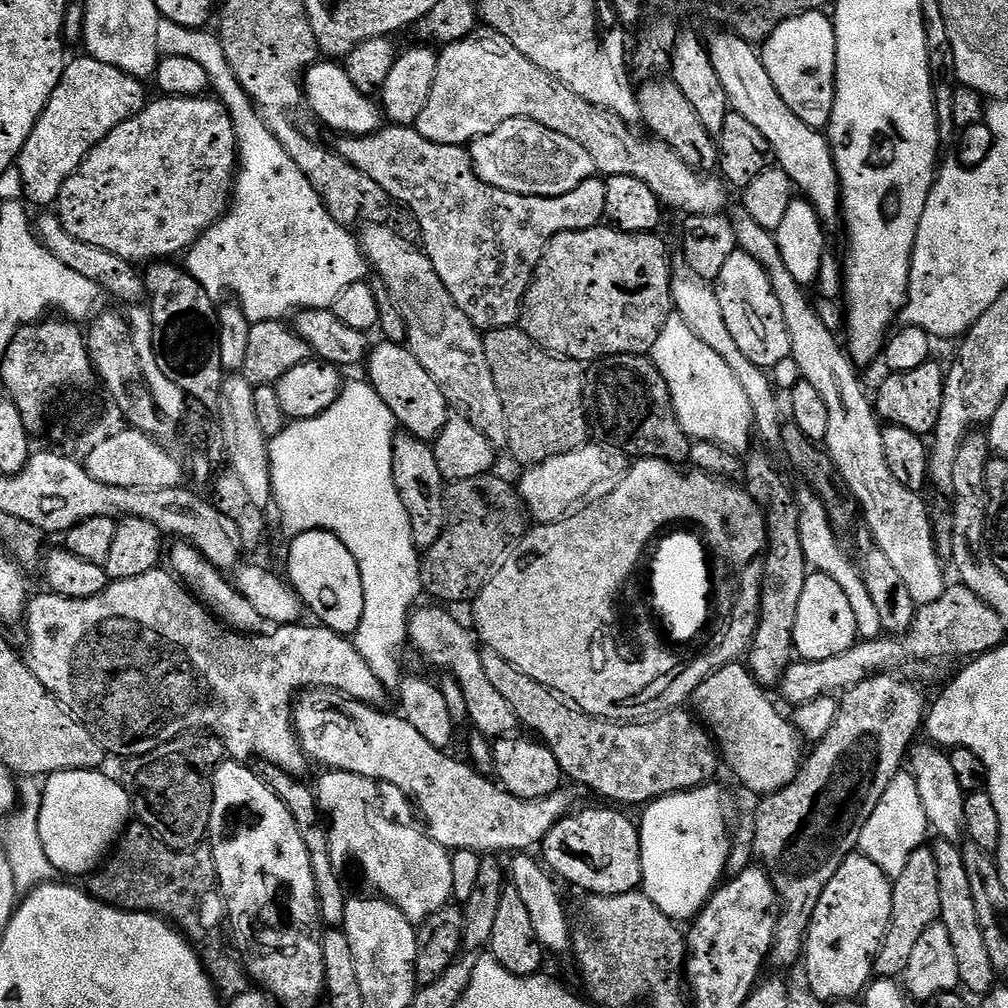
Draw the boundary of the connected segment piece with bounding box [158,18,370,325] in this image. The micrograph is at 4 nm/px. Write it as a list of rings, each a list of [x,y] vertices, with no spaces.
[[[163,18],[158,22],[158,50],[160,51],[161,57],[177,56],[178,58],[190,58],[194,62],[198,62],[198,66],[202,66],[202,70],[206,70],[211,91],[215,93],[220,103],[226,106],[226,110],[230,114],[236,134],[236,147],[238,149],[238,175],[234,180],[234,195],[230,201],[231,207],[220,217],[218,223],[213,224],[212,227],[204,231],[201,236],[196,239],[195,244],[188,249],[186,253],[186,259],[188,259],[186,269],[190,275],[206,288],[211,296],[215,298],[235,298],[239,303],[240,309],[244,311],[246,318],[252,325],[258,322],[266,322],[267,320],[278,320],[287,317],[287,312],[292,314],[297,310],[303,310],[305,308],[331,308],[332,303],[338,298],[338,294],[342,294],[342,290],[346,290],[346,286],[361,283],[361,281],[367,277],[364,275],[370,272],[369,265],[364,258],[364,251],[360,249],[357,237],[355,235],[351,236],[351,234],[348,233],[351,231],[349,231],[345,225],[337,222],[326,210],[322,198],[316,193],[314,186],[310,186],[306,174],[302,174],[302,170],[298,170],[298,165],[295,164],[294,158],[290,158],[290,154],[286,152],[286,146],[282,146],[282,142],[278,142],[278,138],[274,138],[270,126],[266,126],[266,122],[264,122],[258,114],[256,104],[253,102],[252,97],[246,94],[246,90],[242,86],[242,82],[238,82],[234,70],[230,70],[230,62],[226,62],[226,50],[222,46],[219,35],[217,35],[215,31],[208,31],[209,30],[205,30],[204,28],[178,26],[178,22],[170,22]]]

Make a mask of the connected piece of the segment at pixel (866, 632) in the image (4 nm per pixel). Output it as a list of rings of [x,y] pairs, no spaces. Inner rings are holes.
[[[811,486],[803,487],[797,487],[795,493],[798,506],[798,530],[802,538],[802,554],[806,558],[808,567],[811,571],[826,574],[834,578],[834,582],[838,582],[842,594],[846,594],[846,598],[850,601],[850,610],[854,610],[857,637],[860,640],[877,640],[884,632],[882,618],[878,618],[878,610],[870,598],[870,590],[866,590],[866,582],[857,561],[853,557],[851,560],[847,550],[840,545],[841,533],[828,516],[828,507],[820,493]]]

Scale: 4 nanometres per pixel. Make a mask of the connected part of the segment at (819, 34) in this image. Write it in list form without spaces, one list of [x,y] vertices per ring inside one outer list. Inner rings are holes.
[[[817,10],[790,18],[778,25],[762,45],[762,59],[766,74],[770,74],[770,82],[774,82],[774,90],[782,94],[782,102],[786,102],[786,106],[806,122],[806,126],[817,130],[827,129],[836,93],[836,31],[831,19],[824,14]]]

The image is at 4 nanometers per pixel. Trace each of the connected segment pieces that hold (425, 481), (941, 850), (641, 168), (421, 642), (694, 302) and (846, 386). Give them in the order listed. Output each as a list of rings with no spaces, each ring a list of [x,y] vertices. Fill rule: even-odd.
[[[401,431],[394,438],[392,447],[392,473],[394,486],[402,498],[402,506],[406,506],[406,514],[410,518],[412,537],[417,549],[427,550],[434,546],[443,532],[446,487],[442,470],[438,470],[438,462],[434,458],[432,444],[427,440],[411,436],[409,432]]]
[[[937,839],[935,843],[931,845],[931,849],[938,866],[939,923],[944,924],[950,934],[961,985],[965,989],[968,987],[977,998],[983,998],[992,991],[998,977],[992,968],[990,953],[986,951],[986,942],[982,939],[982,930],[978,926],[978,910],[974,907],[974,894],[970,890],[970,877],[966,875],[966,862],[962,862],[961,845],[942,839]]]
[[[477,30],[466,38],[453,44],[445,44],[439,49],[438,74],[434,74],[430,102],[426,102],[426,110],[418,114],[418,122],[414,126],[416,131],[422,134],[422,138],[430,138],[430,142],[435,144],[468,146],[473,140],[490,134],[490,130],[498,130],[502,122],[514,118],[533,120],[546,126],[546,130],[554,130],[558,134],[566,134],[566,138],[574,138],[574,142],[581,144],[590,154],[590,158],[594,158],[597,173],[605,177],[633,176],[646,182],[665,209],[673,208],[676,212],[684,212],[685,217],[714,216],[723,213],[724,207],[728,204],[729,189],[723,179],[702,179],[701,173],[686,166],[686,162],[682,162],[682,158],[678,158],[678,154],[674,154],[674,150],[670,150],[670,146],[666,146],[661,140],[655,138],[643,140],[636,130],[613,112],[595,108],[593,104],[586,102],[586,98],[578,98],[578,94],[562,86],[558,78],[534,66],[534,62],[530,62],[530,58],[526,58],[522,50],[517,50],[514,42],[502,38],[502,34],[491,30]]]
[[[444,606],[436,608],[417,607],[408,618],[408,638],[411,647],[416,647],[434,667],[441,673],[453,675],[462,686],[469,710],[470,724],[479,735],[489,738],[503,738],[513,735],[518,728],[514,710],[510,710],[510,702],[498,694],[490,678],[486,678],[486,670],[482,666],[481,645],[471,631],[468,632],[447,612]]]
[[[677,267],[672,273],[672,303],[675,315],[684,319],[686,326],[690,326],[690,330],[694,330],[694,334],[698,334],[698,338],[702,338],[702,342],[706,342],[706,346],[710,346],[726,362],[726,366],[734,370],[734,378],[742,382],[742,390],[746,390],[746,398],[750,398],[750,406],[754,410],[755,429],[759,437],[761,434],[764,438],[764,444],[769,448],[767,451],[783,453],[786,420],[785,417],[780,417],[780,404],[776,401],[777,389],[769,373],[754,366],[754,362],[750,362],[750,358],[746,358],[746,354],[738,350],[738,342],[734,342],[730,330],[726,330],[726,318],[722,318],[722,306],[718,306],[715,287],[709,281],[703,280],[692,268]]]
[[[737,210],[730,216],[739,251],[750,254],[770,278],[774,294],[778,294],[778,303],[782,306],[782,318],[786,318],[786,330],[790,334],[792,355],[796,363],[799,379],[810,382],[814,390],[826,402],[828,412],[828,432],[822,441],[837,477],[844,479],[846,487],[852,491],[851,499],[864,507],[864,516],[872,527],[876,538],[875,545],[890,558],[894,570],[910,590],[917,606],[938,602],[950,580],[944,577],[944,564],[940,561],[940,552],[936,549],[936,540],[932,537],[932,516],[924,505],[924,496],[914,490],[906,490],[886,463],[886,450],[882,446],[884,428],[876,414],[870,392],[864,389],[860,381],[857,365],[848,355],[845,345],[836,341],[834,333],[828,329],[820,312],[808,301],[805,287],[794,282],[773,233],[767,232],[750,213]]]

